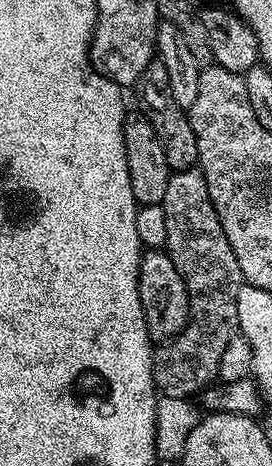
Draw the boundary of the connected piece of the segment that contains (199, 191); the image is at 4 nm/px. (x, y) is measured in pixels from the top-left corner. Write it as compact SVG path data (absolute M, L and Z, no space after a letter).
M199 166L188 167L185 171L172 171L168 176L166 197L163 204L166 213L166 248L169 257L174 261L174 269L182 273L182 281L188 290L188 324L174 336L161 342L155 348L152 357L152 372L160 395L186 399L203 392L204 388L217 382L218 361L226 349L230 337L238 334L238 293L242 286L242 276L238 269L238 257L234 257L234 249L230 249L230 241L226 241L226 233L222 233L222 221L218 221L218 213L210 201L210 193L206 189L204 175Z

